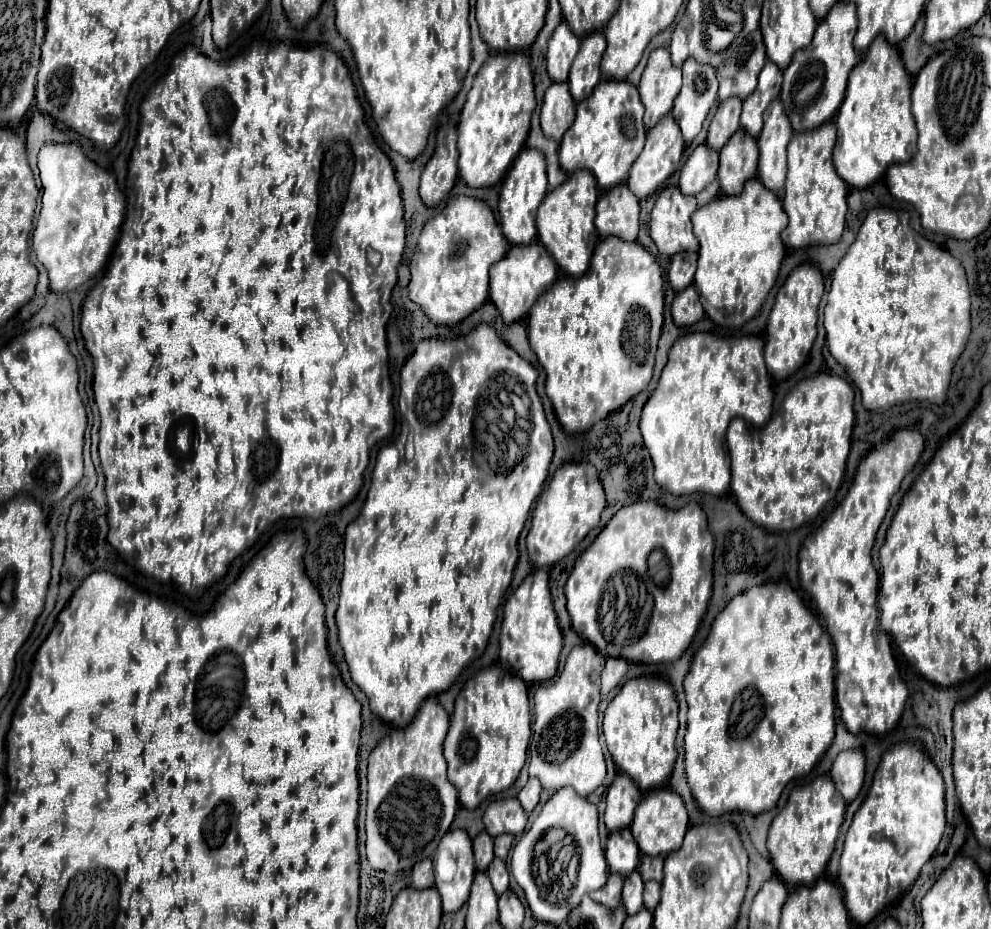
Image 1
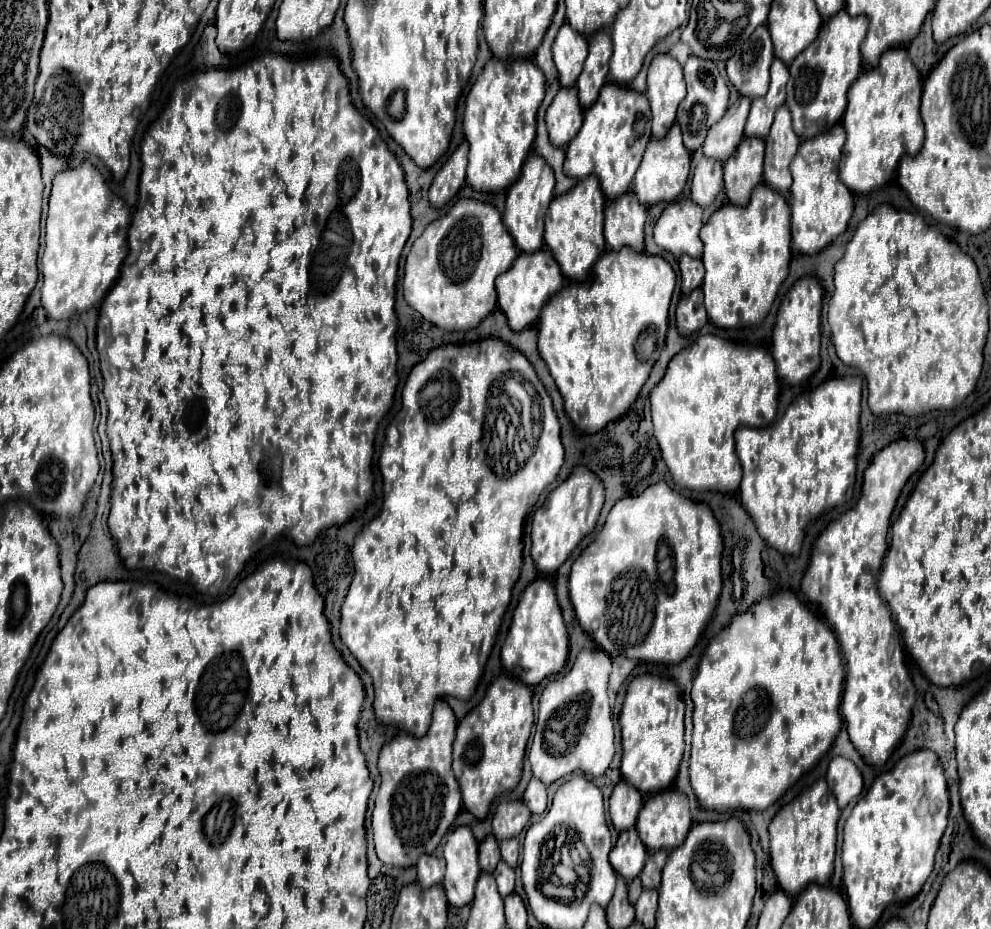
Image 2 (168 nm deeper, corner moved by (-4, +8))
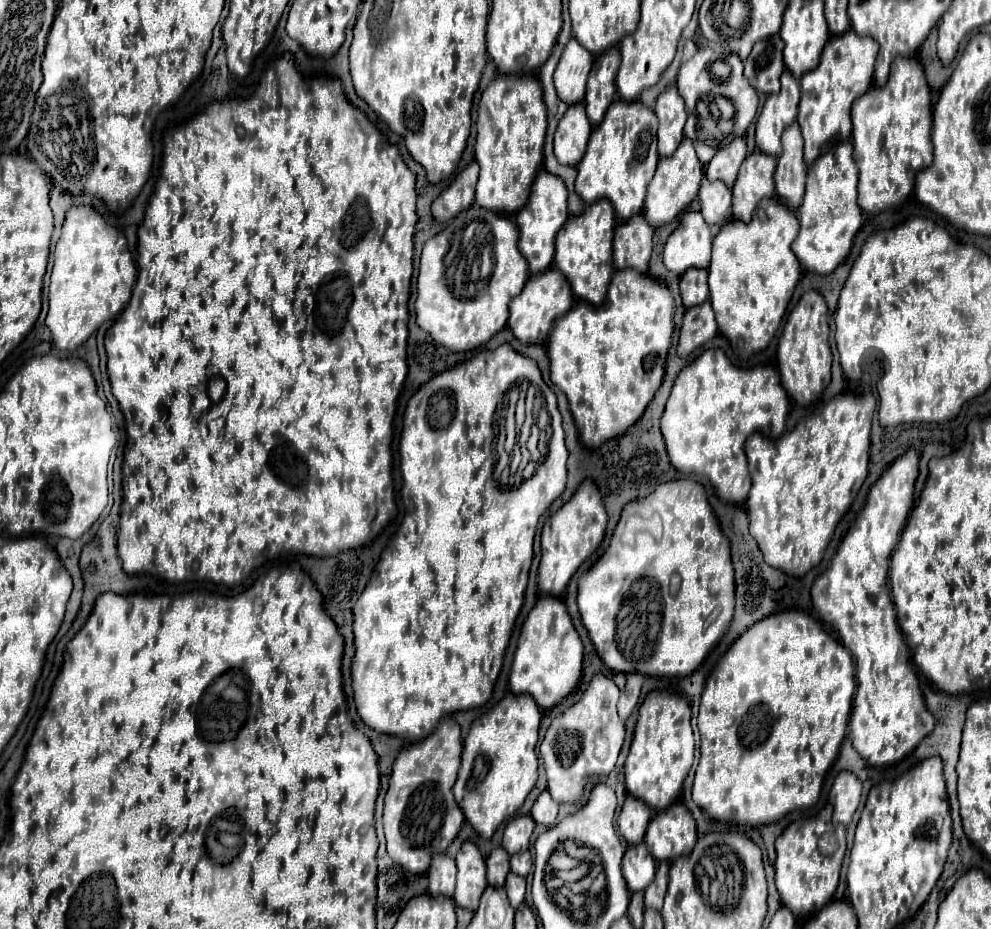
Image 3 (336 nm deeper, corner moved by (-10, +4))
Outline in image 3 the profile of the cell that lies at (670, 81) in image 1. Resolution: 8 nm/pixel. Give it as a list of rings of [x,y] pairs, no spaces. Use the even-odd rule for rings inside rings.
[[[676,85],[666,87],[658,95],[654,103],[654,113],[658,117],[658,153],[660,157],[668,157],[678,149],[684,137],[682,127],[686,123],[684,101]]]

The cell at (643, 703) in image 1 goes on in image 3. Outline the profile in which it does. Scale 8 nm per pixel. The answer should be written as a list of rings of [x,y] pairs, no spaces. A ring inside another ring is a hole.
[[[650,691],[638,709],[634,739],[626,759],[626,789],[646,801],[652,809],[666,809],[678,801],[682,783],[694,761],[694,737],[690,727],[690,705],[682,695]]]

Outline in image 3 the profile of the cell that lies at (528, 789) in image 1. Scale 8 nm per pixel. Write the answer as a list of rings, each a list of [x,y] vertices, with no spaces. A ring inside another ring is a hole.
[[[542,791],[532,807],[532,817],[536,823],[540,825],[554,825],[556,823],[556,815],[558,815],[558,803],[550,797],[548,791]]]

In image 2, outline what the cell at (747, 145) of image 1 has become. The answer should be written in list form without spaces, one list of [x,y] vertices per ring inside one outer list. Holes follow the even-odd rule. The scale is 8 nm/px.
[[[744,137],[736,153],[724,163],[724,191],[732,205],[746,207],[752,189],[762,183],[764,141],[758,137]]]

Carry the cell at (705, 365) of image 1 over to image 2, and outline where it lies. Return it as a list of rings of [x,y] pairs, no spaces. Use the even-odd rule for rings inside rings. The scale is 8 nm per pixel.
[[[700,335],[692,345],[688,345],[686,349],[682,349],[676,357],[672,357],[670,365],[668,365],[668,373],[664,375],[662,383],[652,391],[650,395],[650,403],[652,403],[652,421],[654,421],[654,437],[658,439],[662,457],[674,477],[674,481],[680,487],[692,489],[692,491],[720,491],[720,493],[734,493],[740,487],[742,481],[742,465],[738,461],[736,449],[734,449],[734,431],[742,425],[748,427],[768,427],[774,419],[776,419],[776,411],[778,411],[778,377],[776,377],[776,365],[770,357],[770,353],[766,353],[760,347],[750,347],[750,345],[738,345],[732,343],[728,339],[716,337],[716,335]]]

